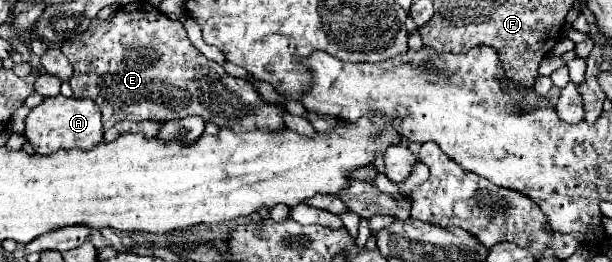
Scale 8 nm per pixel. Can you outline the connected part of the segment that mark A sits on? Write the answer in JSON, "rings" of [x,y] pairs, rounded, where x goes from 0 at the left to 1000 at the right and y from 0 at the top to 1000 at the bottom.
{"rings":[[[74,374],[64,405],[57,405],[44,458],[41,458],[41,519],[54,550],[57,580],[64,588],[87,588],[96,565],[136,565],[145,573],[155,557],[155,542],[168,542],[168,481],[165,481],[165,435],[155,389],[145,374]]]}

